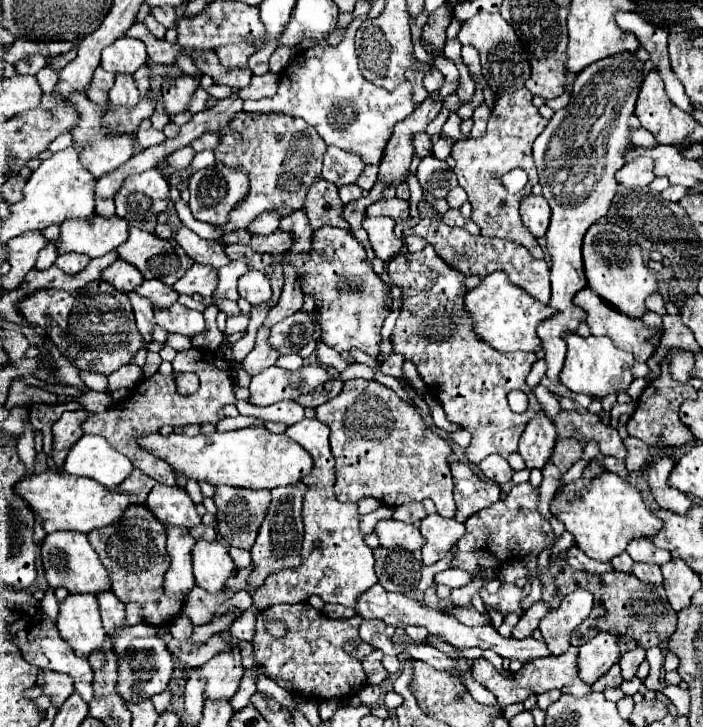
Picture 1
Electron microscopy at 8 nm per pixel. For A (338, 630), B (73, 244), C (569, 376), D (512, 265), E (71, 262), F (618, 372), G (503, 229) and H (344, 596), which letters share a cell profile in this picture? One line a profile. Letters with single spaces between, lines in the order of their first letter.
A
B
C F
D
E
G
H

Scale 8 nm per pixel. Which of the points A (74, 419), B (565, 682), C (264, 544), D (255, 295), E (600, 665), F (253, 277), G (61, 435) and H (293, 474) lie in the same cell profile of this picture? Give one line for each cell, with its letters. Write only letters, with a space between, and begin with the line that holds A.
A G
B
C
D F
E
H

